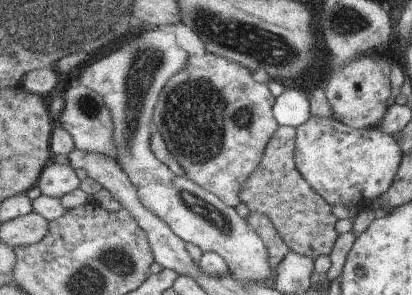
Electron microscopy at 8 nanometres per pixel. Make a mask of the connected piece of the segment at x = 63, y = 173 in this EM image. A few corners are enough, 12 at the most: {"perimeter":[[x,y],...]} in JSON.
{"perimeter":[[50,161],[35,186],[59,198],[78,189],[69,164]]}

